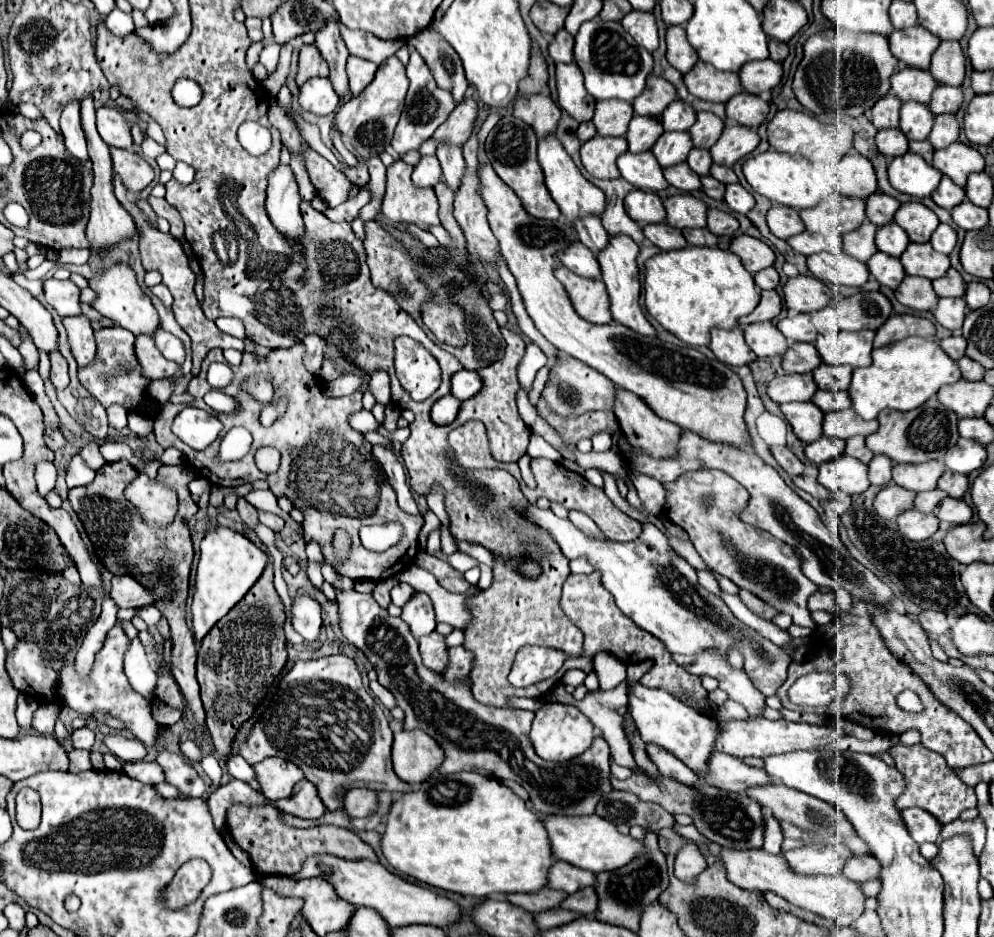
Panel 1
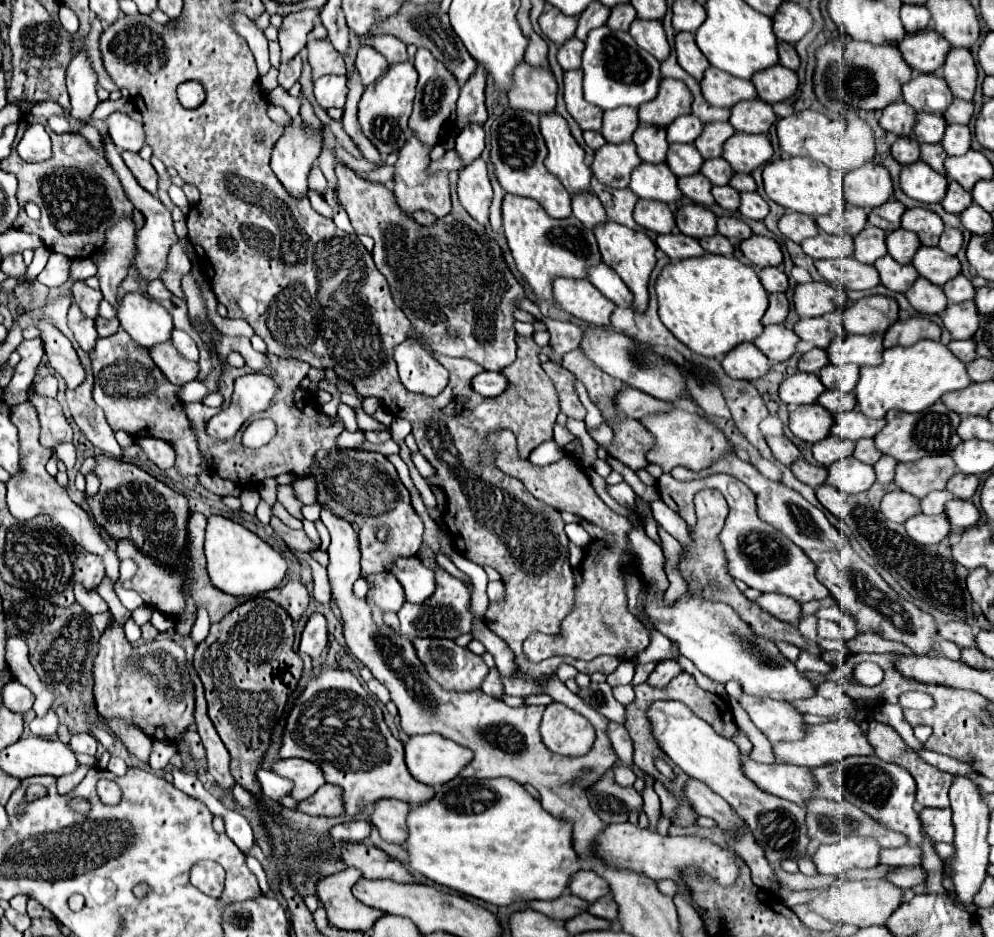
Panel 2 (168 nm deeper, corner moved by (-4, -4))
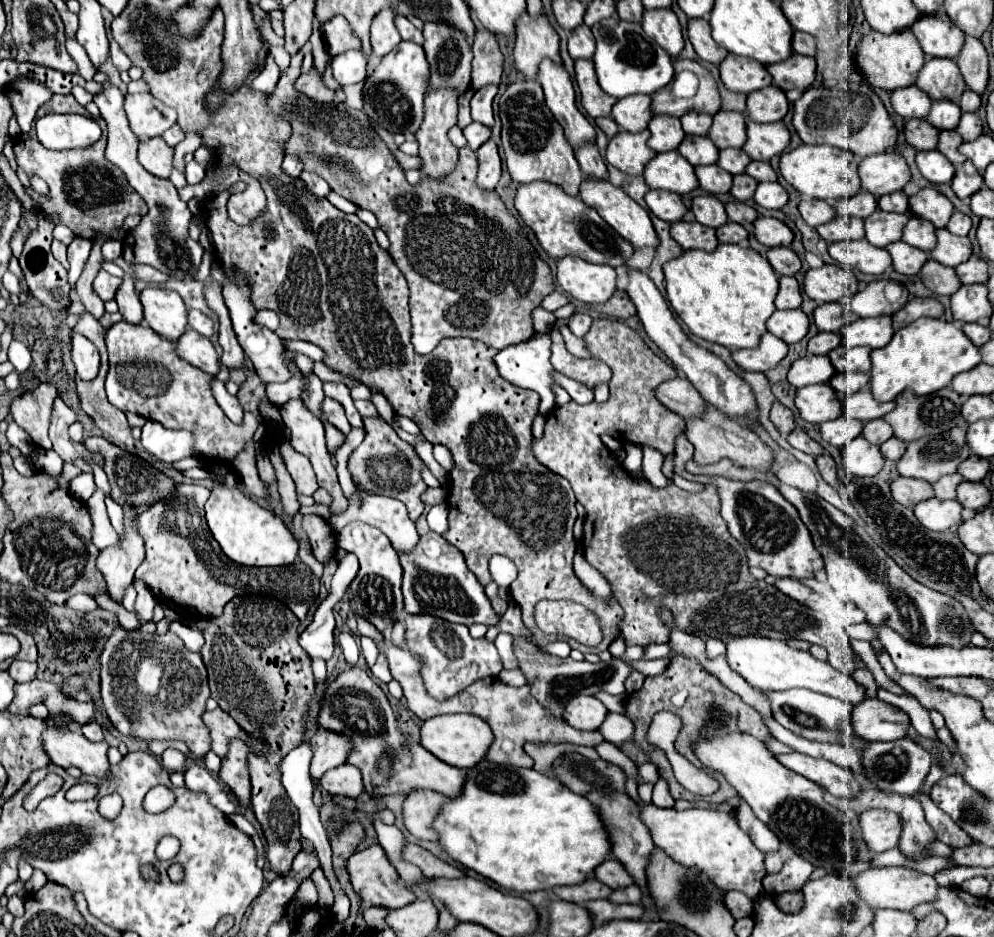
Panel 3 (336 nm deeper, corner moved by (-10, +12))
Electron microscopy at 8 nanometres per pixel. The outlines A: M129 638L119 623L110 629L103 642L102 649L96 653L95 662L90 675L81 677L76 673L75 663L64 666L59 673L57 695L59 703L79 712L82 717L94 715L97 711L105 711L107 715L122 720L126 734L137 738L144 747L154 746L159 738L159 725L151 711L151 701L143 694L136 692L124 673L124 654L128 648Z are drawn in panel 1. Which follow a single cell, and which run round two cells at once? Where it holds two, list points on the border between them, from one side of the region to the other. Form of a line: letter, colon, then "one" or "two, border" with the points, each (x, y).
A: one

